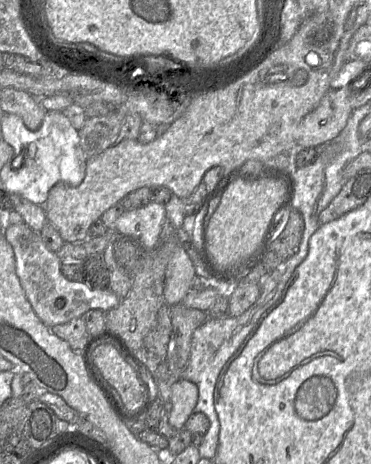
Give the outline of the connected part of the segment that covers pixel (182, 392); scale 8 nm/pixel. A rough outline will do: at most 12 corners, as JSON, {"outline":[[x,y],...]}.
{"outline":[[179,379],[171,387],[169,424],[177,429],[194,412],[198,388]]}

